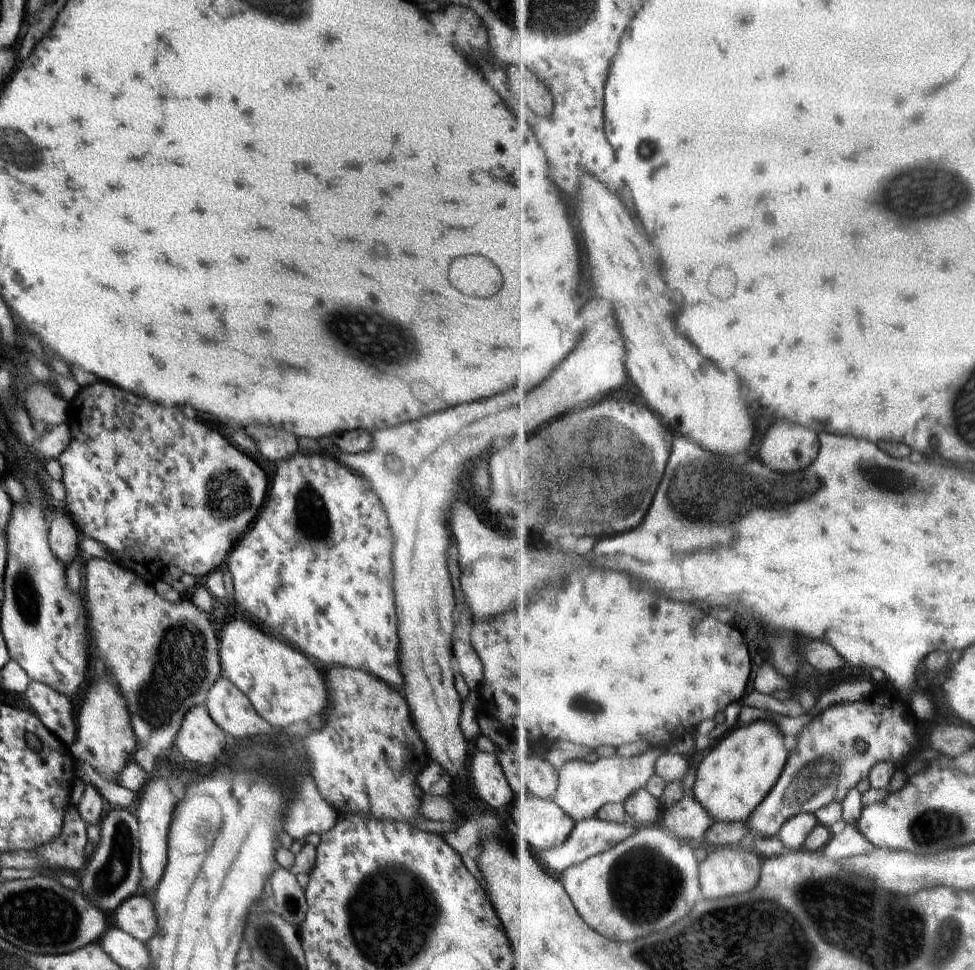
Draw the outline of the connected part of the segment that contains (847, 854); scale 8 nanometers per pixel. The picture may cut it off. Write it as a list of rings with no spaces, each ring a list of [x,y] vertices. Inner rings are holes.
[[[846,825],[841,833],[833,837],[824,853],[830,860],[842,862],[860,854],[868,854],[876,847],[858,826]]]

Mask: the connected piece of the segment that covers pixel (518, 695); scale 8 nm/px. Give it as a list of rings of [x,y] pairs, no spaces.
[[[594,566],[592,570],[594,572],[590,572],[590,576],[582,576],[582,572],[578,572],[574,580],[566,580],[566,584],[554,584],[554,588],[550,588],[550,592],[542,594],[536,602],[532,602],[528,610],[526,606],[520,606],[520,610],[506,612],[492,622],[486,620],[486,622],[476,622],[472,626],[470,642],[474,652],[478,654],[484,671],[482,692],[485,699],[482,703],[482,711],[502,722],[502,730],[506,732],[508,738],[520,744],[531,744],[535,749],[566,740],[584,745],[589,750],[600,746],[614,746],[617,749],[634,742],[647,742],[653,748],[663,748],[667,751],[672,743],[694,734],[696,726],[701,722],[716,718],[734,700],[744,700],[744,696],[750,694],[752,672],[755,673],[756,670],[740,630],[722,624],[720,620],[712,618],[694,604],[674,602],[658,594],[654,588],[642,588],[638,580],[630,580],[630,576],[622,576],[622,572],[606,572],[606,568],[600,566]]]

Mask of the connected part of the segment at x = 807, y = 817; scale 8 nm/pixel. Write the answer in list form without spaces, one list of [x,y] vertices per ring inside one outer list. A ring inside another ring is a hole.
[[[802,812],[786,823],[779,838],[787,849],[802,850],[806,848],[807,840],[819,823],[817,814]]]

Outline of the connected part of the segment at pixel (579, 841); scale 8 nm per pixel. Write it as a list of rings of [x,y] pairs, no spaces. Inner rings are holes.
[[[594,816],[577,823],[576,830],[564,846],[554,848],[554,850],[550,850],[550,852],[543,852],[537,855],[540,862],[542,862],[546,868],[549,868],[554,874],[562,877],[569,868],[572,868],[582,862],[586,862],[586,860],[593,856],[612,850],[612,848],[617,847],[621,842],[624,842],[631,836],[634,836],[639,829],[640,826],[633,821],[633,819],[629,819],[626,824],[618,824],[618,822],[608,822],[606,820],[602,820],[602,818]]]

